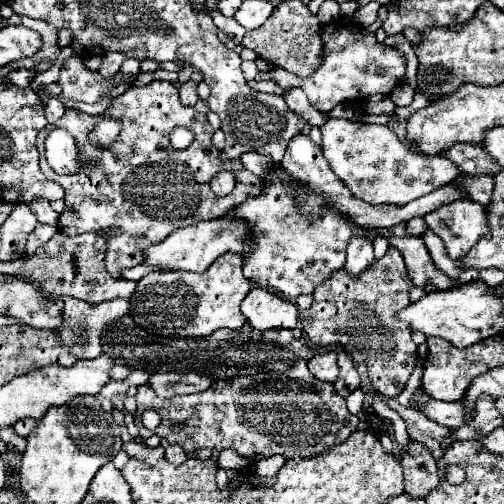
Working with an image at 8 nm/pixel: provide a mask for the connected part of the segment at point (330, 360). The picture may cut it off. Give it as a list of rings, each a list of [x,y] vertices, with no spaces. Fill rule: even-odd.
[[[328,351],[328,353],[314,355],[314,359],[308,361],[308,369],[310,369],[310,373],[312,373],[316,379],[334,383],[334,379],[338,379],[336,353],[334,353],[334,351]]]

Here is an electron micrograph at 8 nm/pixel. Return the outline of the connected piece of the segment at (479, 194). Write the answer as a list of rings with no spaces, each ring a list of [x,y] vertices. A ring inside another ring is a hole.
[[[458,175],[452,183],[476,203],[490,203],[490,191],[494,189],[494,179],[490,175]]]

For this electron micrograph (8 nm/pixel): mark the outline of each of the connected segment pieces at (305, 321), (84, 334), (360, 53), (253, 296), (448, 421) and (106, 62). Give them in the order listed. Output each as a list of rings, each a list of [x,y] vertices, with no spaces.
[[[390,247],[382,259],[376,259],[374,267],[360,275],[358,279],[346,275],[346,271],[336,271],[322,287],[312,293],[314,303],[310,309],[300,313],[302,329],[310,345],[342,345],[356,363],[368,365],[368,377],[376,391],[386,397],[398,397],[406,381],[412,375],[416,361],[416,345],[412,341],[412,331],[406,323],[394,319],[396,311],[410,305],[408,291],[412,283],[406,275],[406,265],[396,247]]]
[[[66,299],[64,301],[64,313],[62,313],[62,325],[58,327],[58,337],[62,347],[66,347],[76,359],[94,359],[103,353],[102,337],[107,327],[120,321],[128,309],[130,309],[130,301],[128,299],[112,299],[112,301],[102,301],[98,305],[90,305],[84,301],[76,301],[76,299]]]
[[[334,21],[328,25],[322,25],[320,39],[324,45],[322,63],[312,75],[300,77],[300,75],[288,73],[282,67],[270,69],[272,81],[276,81],[282,89],[300,87],[308,95],[308,101],[318,111],[326,113],[326,111],[334,109],[338,103],[366,100],[368,95],[374,95],[374,93],[390,95],[392,89],[404,81],[402,51],[398,51],[394,47],[386,47],[384,43],[378,43],[376,33],[356,25],[352,21],[346,21],[344,25],[342,25],[342,21]]]
[[[254,287],[242,301],[242,313],[254,329],[294,329],[298,327],[298,307],[266,289]]]
[[[424,395],[420,401],[420,411],[428,419],[432,419],[444,427],[458,427],[458,423],[462,423],[462,419],[470,419],[470,415],[462,415],[462,407],[458,407],[458,403],[442,403],[436,399],[428,399]]]
[[[112,51],[112,53],[106,53],[102,57],[102,67],[100,67],[100,73],[110,77],[110,75],[116,75],[122,67],[122,63],[126,61],[126,55],[124,53],[118,53],[118,51]]]

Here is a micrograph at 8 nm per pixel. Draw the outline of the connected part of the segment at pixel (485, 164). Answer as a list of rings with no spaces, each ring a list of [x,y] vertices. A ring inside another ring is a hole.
[[[454,143],[452,149],[446,149],[442,153],[442,157],[452,159],[460,173],[490,171],[490,175],[496,175],[500,169],[498,163],[494,163],[494,159],[490,159],[490,155],[486,155],[486,151],[474,143]]]

